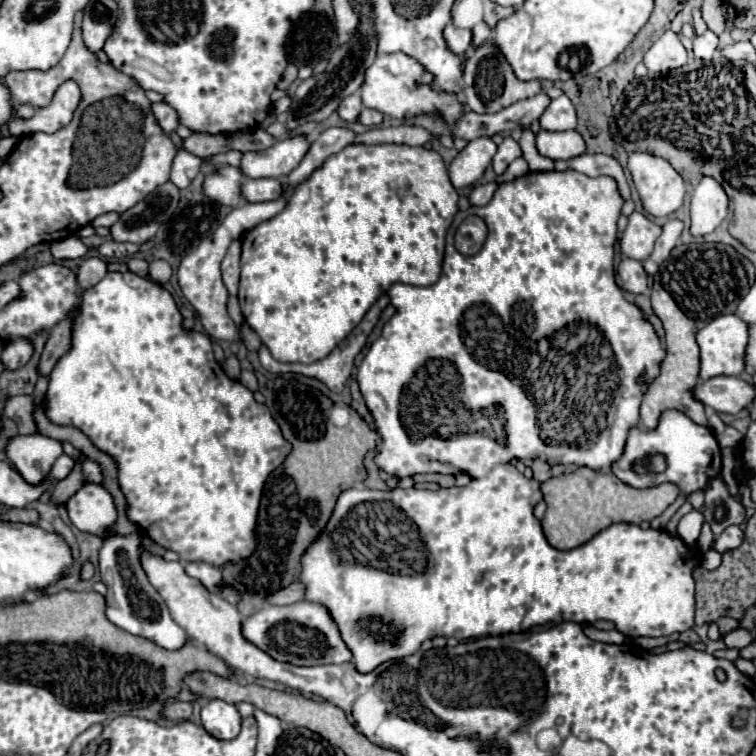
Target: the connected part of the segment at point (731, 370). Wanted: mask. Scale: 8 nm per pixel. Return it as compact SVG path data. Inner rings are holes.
M736 314L719 315L712 323L698 331L696 341L700 345L700 379L712 379L718 375L740 375L746 367L746 345L750 327Z

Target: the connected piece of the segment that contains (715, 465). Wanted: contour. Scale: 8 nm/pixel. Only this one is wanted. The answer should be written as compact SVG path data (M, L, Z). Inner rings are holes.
M664 411L654 431L630 429L626 451L614 463L612 471L618 479L632 487L654 487L660 483L674 483L684 495L704 491L720 473L720 445L708 427L702 427L682 415L680 411ZM652 461L666 461L666 469L654 471Z

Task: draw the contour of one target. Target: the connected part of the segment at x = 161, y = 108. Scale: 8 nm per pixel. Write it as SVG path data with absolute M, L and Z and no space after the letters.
M154 103L152 105L152 113L154 113L154 117L156 117L156 121L158 121L158 125L160 125L162 131L172 133L178 127L178 119L176 119L174 109L170 105L166 105L166 103Z

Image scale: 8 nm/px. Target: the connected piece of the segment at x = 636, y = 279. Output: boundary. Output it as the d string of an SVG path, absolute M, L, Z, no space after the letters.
M622 259L620 265L618 265L618 279L620 279L620 287L624 291L630 291L630 293L646 293L648 291L648 275L642 267L640 261L636 259Z

